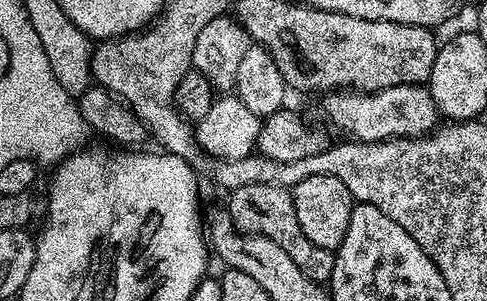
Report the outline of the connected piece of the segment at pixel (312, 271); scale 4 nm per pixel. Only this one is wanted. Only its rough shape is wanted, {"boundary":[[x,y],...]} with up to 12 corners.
{"boundary":[[246,184],[226,209],[237,229],[277,241],[310,280],[336,255],[306,240],[291,189]]}

